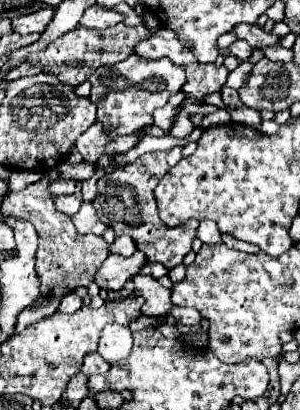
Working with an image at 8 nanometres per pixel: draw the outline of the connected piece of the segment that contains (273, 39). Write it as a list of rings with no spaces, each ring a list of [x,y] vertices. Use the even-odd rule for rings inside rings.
[[[239,24],[235,30],[237,38],[249,42],[253,48],[265,48],[265,46],[275,46],[281,42],[281,36],[277,34],[267,34],[263,28],[259,26],[251,26],[251,24]]]

